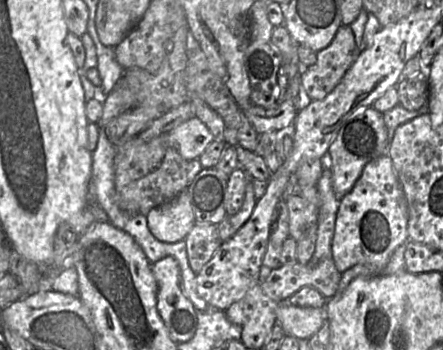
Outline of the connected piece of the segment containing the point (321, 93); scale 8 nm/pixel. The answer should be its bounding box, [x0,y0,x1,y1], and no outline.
[299,24,360,99]

